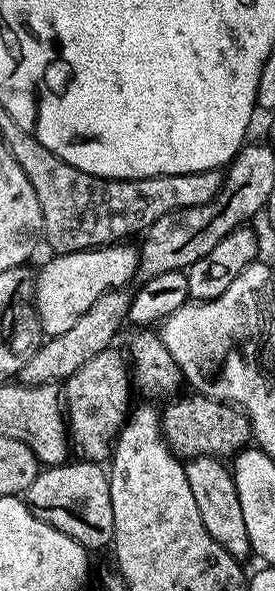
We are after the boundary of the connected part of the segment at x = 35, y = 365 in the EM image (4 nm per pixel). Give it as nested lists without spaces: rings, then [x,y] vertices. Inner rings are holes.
[[[115,290],[101,294],[101,298],[97,298],[97,302],[93,302],[85,314],[81,314],[73,330],[65,330],[65,334],[44,339],[39,349],[25,362],[21,373],[22,383],[58,385],[75,373],[86,360],[112,347],[111,339],[118,334],[119,327],[125,324],[129,307],[128,297],[119,295],[123,294]]]

